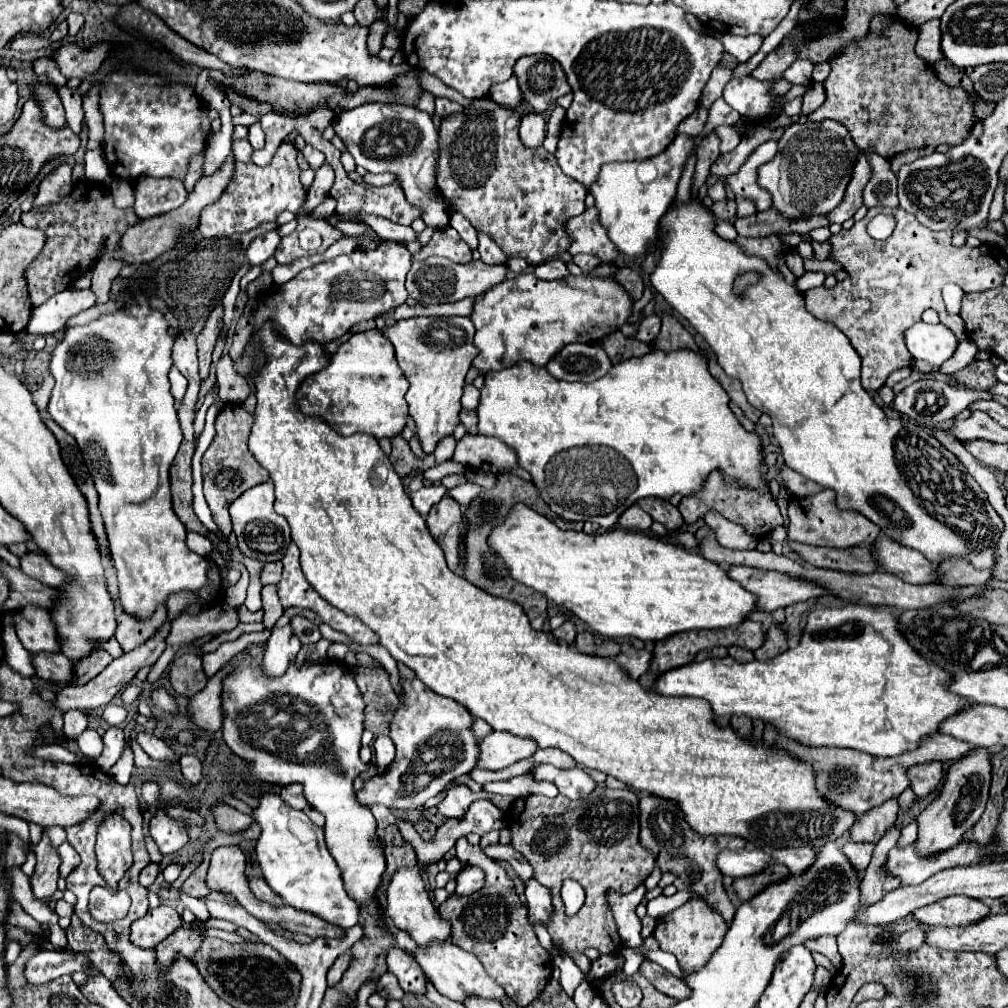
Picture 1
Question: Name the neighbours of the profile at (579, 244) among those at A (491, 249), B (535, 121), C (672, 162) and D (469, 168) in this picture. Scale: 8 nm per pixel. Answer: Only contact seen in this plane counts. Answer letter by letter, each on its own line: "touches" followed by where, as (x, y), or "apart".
A: apart
B: apart
C: touches (607, 231)
D: touches (568, 233)

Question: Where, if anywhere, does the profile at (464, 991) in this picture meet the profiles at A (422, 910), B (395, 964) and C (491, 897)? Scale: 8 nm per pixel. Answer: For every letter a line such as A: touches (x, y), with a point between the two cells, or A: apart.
A: touches (432, 943)
B: touches (422, 968)
C: touches (481, 965)

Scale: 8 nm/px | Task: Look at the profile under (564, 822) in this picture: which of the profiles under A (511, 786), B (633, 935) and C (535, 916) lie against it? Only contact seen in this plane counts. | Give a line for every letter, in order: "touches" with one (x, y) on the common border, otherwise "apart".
A: touches (540, 794)
B: touches (612, 911)
C: touches (550, 897)

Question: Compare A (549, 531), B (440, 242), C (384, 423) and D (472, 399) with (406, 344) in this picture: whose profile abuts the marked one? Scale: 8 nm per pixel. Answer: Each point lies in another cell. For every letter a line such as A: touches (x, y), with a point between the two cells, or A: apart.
A: apart
B: apart
C: touches (399, 367)
D: touches (462, 395)

